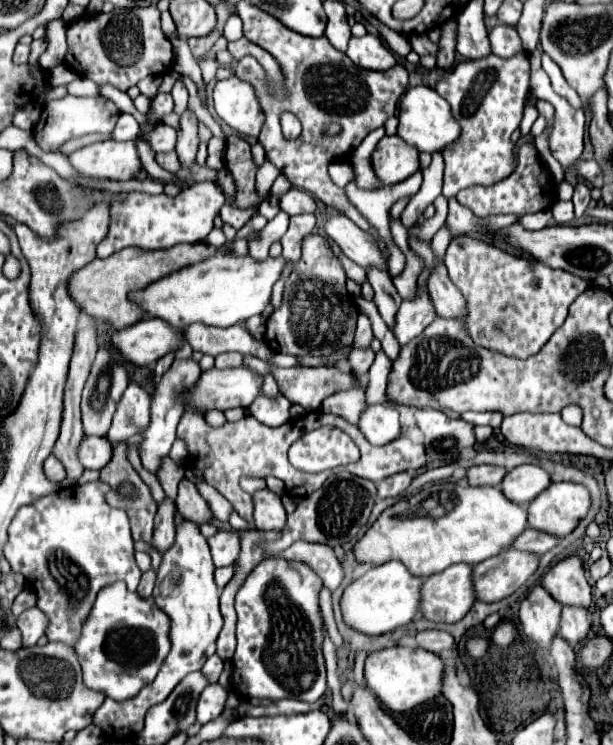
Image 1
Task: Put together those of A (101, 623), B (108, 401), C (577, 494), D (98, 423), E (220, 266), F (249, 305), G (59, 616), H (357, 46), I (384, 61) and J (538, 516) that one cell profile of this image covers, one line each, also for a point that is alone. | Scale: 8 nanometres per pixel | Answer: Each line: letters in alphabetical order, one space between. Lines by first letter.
A
B D
C J
E F
G
H I

